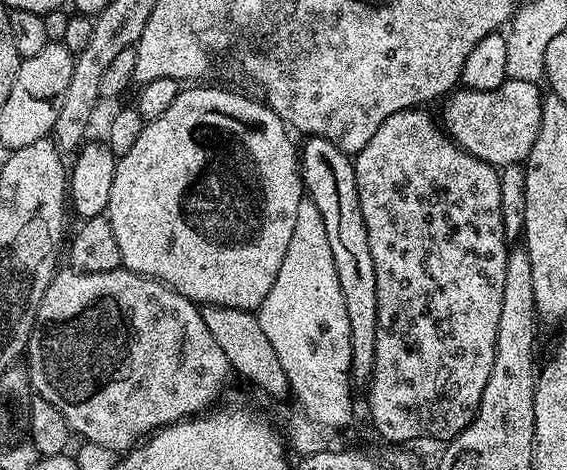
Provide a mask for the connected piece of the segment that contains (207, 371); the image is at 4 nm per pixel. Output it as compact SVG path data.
M124 266L103 274L87 274L72 270L58 271L43 294L43 302L39 302L37 320L33 324L33 332L29 335L27 360L28 356L30 389L47 402L51 402L51 406L55 406L55 410L59 410L59 414L63 414L63 418L67 418L70 429L76 435L78 432L82 436L80 438L82 441L107 446L107 450L118 454L124 454L130 448L136 448L143 438L158 432L161 428L166 428L168 424L187 420L210 411L220 401L217 399L220 398L221 391L228 386L229 376L231 377L227 354L223 354L223 350L216 344L215 338L211 338L211 330L207 330L207 325L203 323L201 308L161 281L152 280L150 276L144 276L138 272L130 272Z

